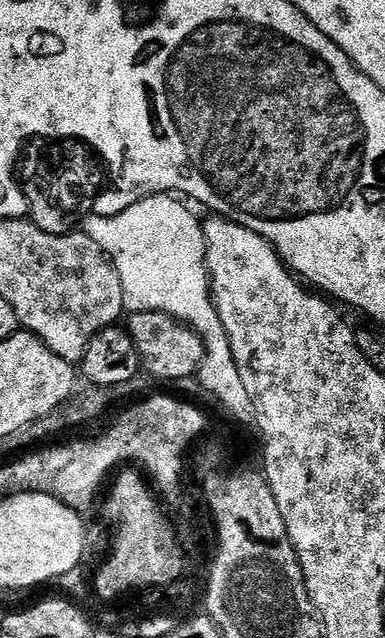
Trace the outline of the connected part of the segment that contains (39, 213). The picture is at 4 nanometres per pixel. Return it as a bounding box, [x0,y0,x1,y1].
[24,139,104,235]

